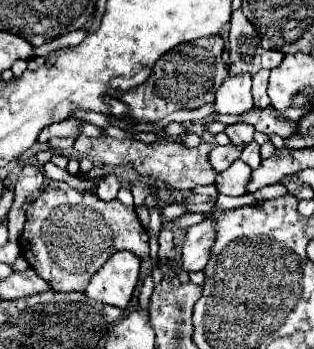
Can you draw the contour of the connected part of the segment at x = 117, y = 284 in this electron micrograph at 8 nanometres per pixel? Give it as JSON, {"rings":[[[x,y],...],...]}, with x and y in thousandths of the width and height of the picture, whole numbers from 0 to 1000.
{"rings":[[[373,719],[341,754],[296,788],[271,828],[271,845],[341,874],[404,885],[424,834],[443,811],[449,742],[417,719]]]}

